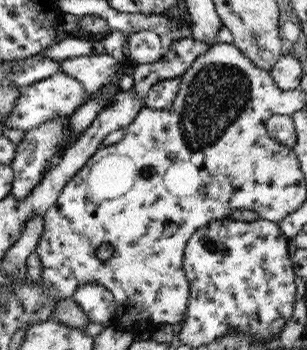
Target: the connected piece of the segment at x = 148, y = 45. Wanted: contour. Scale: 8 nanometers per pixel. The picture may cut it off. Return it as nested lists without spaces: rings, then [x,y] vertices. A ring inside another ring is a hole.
[[[137,31],[127,36],[127,53],[137,64],[153,63],[167,51],[165,42],[153,31]]]

